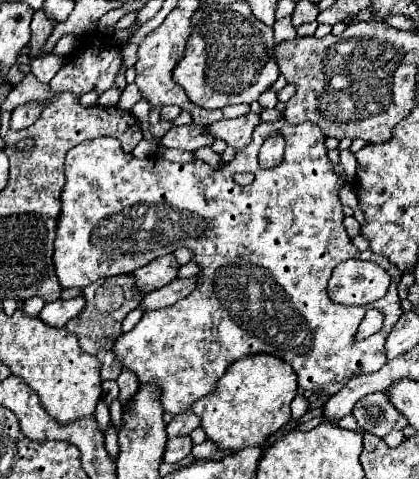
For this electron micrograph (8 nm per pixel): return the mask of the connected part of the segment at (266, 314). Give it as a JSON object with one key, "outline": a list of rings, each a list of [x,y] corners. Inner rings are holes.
{"outline":[[[285,119],[259,123],[251,143],[237,149],[233,161],[221,165],[221,169],[213,169],[201,159],[191,163],[173,163],[163,157],[137,159],[123,153],[117,139],[97,137],[69,149],[65,157],[65,177],[67,183],[61,193],[63,207],[53,255],[63,289],[85,289],[97,279],[133,273],[137,267],[173,253],[179,247],[187,247],[193,253],[193,261],[201,265],[199,275],[195,277],[197,287],[191,295],[177,301],[173,307],[145,313],[135,329],[119,335],[113,345],[113,353],[125,369],[133,371],[141,383],[155,383],[161,389],[159,401],[167,413],[179,415],[181,411],[191,409],[197,399],[215,393],[221,375],[225,375],[237,359],[249,355],[277,355],[299,375],[299,387],[323,395],[335,395],[353,377],[375,373],[387,363],[383,345],[403,313],[401,301],[397,303],[401,271],[397,277],[397,267],[393,267],[389,259],[373,255],[373,251],[359,251],[351,243],[343,227],[343,205],[337,197],[339,185],[327,157],[325,135],[315,123],[305,121],[289,125]],[[273,133],[285,135],[287,145],[283,161],[273,169],[261,169],[257,153],[263,139]],[[235,173],[253,173],[255,181],[251,185],[239,185],[233,179]],[[349,257],[375,261],[389,271],[393,283],[383,299],[377,299],[367,307],[341,307],[331,301],[327,293],[331,269]],[[367,309],[379,309],[385,315],[383,329],[381,333],[357,341],[355,333]]]}

